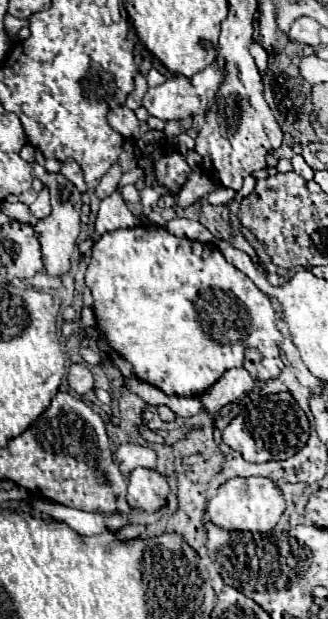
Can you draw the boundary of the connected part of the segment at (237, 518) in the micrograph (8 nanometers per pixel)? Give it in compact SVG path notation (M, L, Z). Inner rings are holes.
M270 478L226 480L218 488L218 494L206 506L206 514L212 524L224 530L240 530L240 532L270 532L278 524L284 510L286 502L280 494L280 488Z

